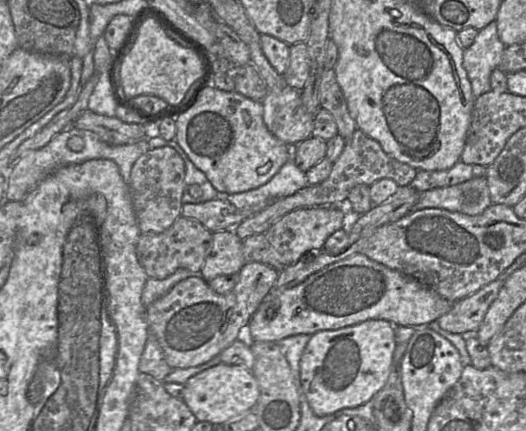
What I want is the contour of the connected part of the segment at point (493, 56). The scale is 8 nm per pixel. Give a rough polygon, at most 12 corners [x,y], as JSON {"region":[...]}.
{"region":[[495,20],[464,49],[474,99],[492,89],[505,45]]}

